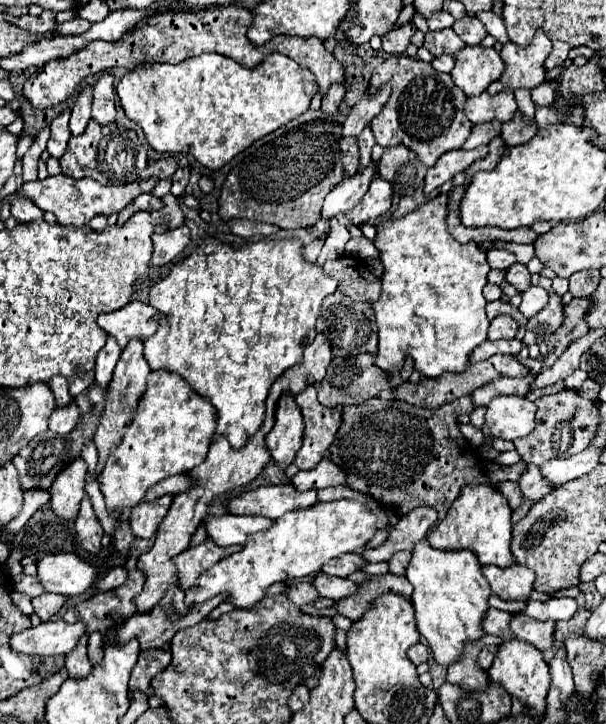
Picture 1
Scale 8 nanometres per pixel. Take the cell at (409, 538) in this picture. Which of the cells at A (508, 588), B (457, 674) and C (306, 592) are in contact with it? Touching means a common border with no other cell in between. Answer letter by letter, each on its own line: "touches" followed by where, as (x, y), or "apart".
A: apart
B: apart
C: apart

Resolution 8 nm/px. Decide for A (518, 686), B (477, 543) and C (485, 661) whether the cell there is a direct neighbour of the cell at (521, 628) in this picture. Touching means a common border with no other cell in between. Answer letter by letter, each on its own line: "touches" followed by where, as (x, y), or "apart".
A: touches (528, 642)
B: apart
C: apart

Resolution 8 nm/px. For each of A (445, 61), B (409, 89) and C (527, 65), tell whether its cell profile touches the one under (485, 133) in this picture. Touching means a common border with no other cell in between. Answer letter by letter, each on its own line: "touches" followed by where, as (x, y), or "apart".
A: apart
B: touches (468, 135)
C: apart

